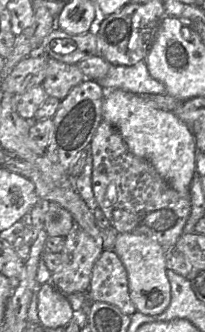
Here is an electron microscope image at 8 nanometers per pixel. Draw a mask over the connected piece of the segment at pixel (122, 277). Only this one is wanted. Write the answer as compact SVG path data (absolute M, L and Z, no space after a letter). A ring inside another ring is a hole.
M104 249L95 261L87 295L90 302L113 304L129 316L135 313L136 307L129 293L128 274L114 249Z

